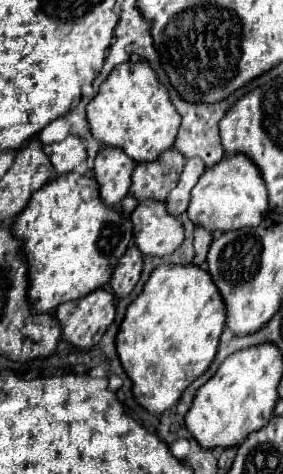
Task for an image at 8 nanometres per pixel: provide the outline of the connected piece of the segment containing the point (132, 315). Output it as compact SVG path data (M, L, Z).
M181 264L157 266L143 292L127 306L115 336L119 360L133 382L135 402L153 416L173 408L183 390L211 366L223 328L223 298L205 270Z

